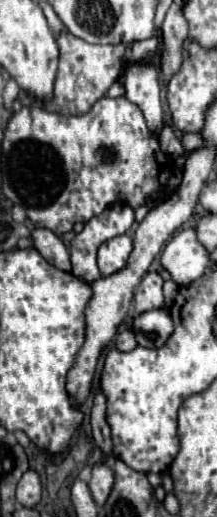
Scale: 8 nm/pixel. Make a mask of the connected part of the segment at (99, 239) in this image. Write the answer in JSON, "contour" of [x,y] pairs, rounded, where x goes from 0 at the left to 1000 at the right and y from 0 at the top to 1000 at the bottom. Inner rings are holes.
{"contour":[[[512,397],[456,420],[392,431],[392,443],[346,455],[327,470],[327,528],[401,547],[465,536],[447,516],[447,482],[493,462],[567,455],[622,427],[622,412],[594,397]]]}

